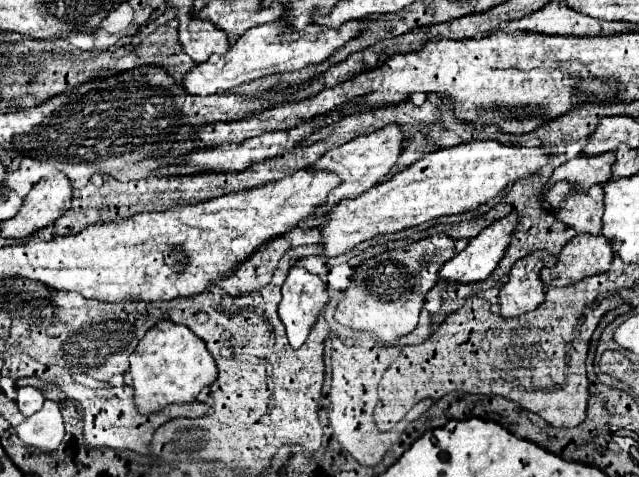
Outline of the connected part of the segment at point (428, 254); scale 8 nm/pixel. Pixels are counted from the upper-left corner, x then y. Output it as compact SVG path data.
M437 234L363 260L355 268L351 286L343 292L343 300L335 308L335 320L345 328L375 336L379 346L391 346L397 338L409 334L417 326L425 296L429 288L439 282L437 270L453 256L455 240Z

